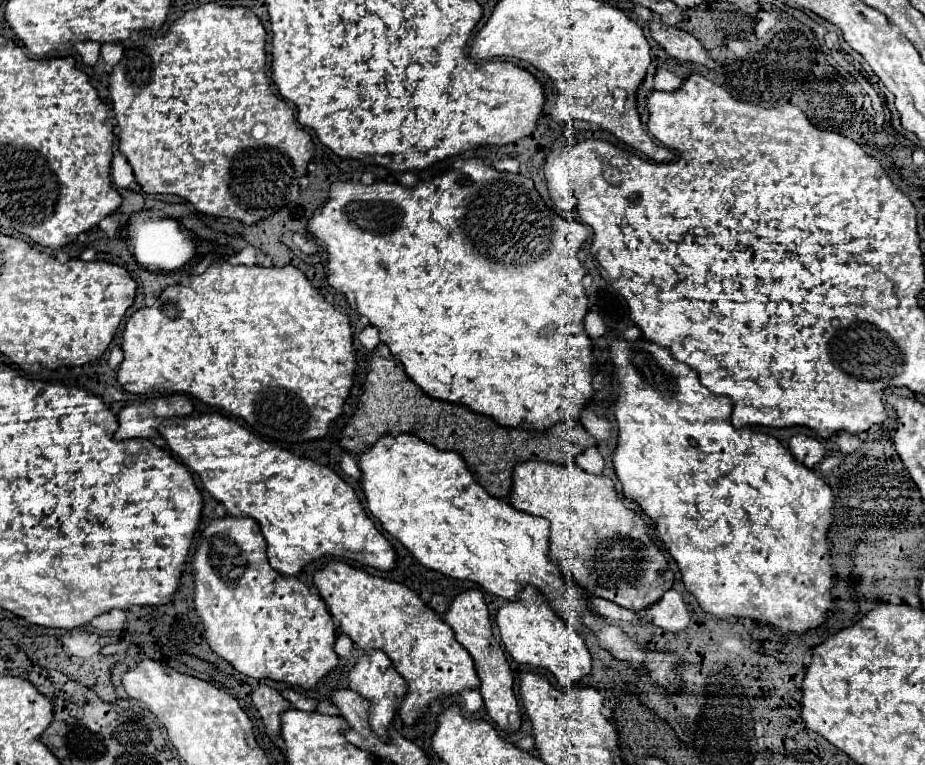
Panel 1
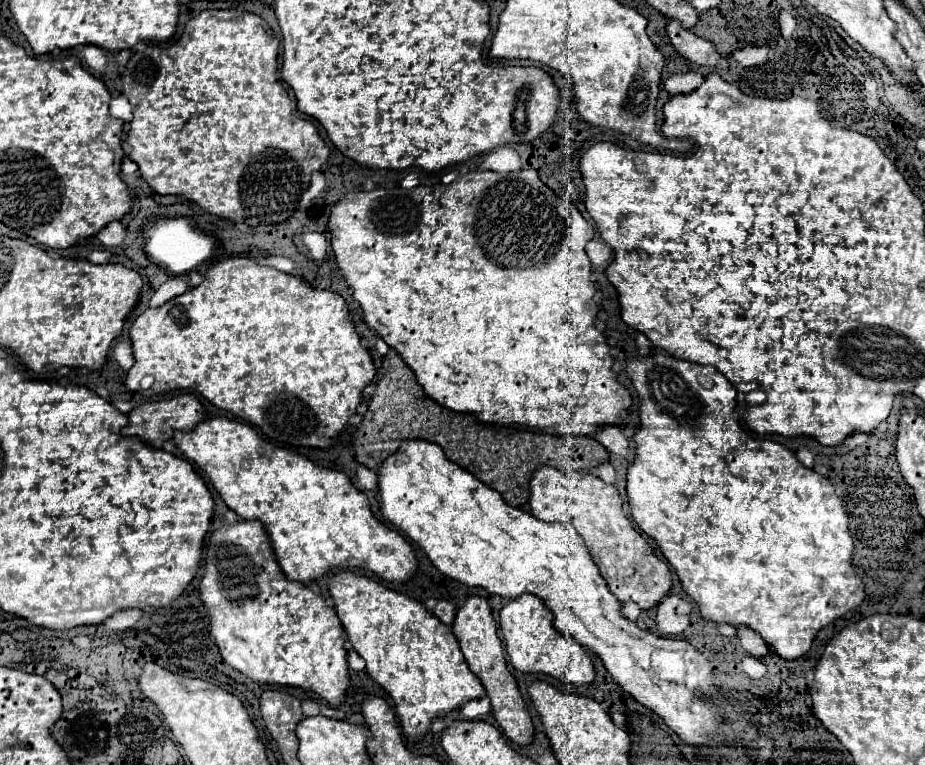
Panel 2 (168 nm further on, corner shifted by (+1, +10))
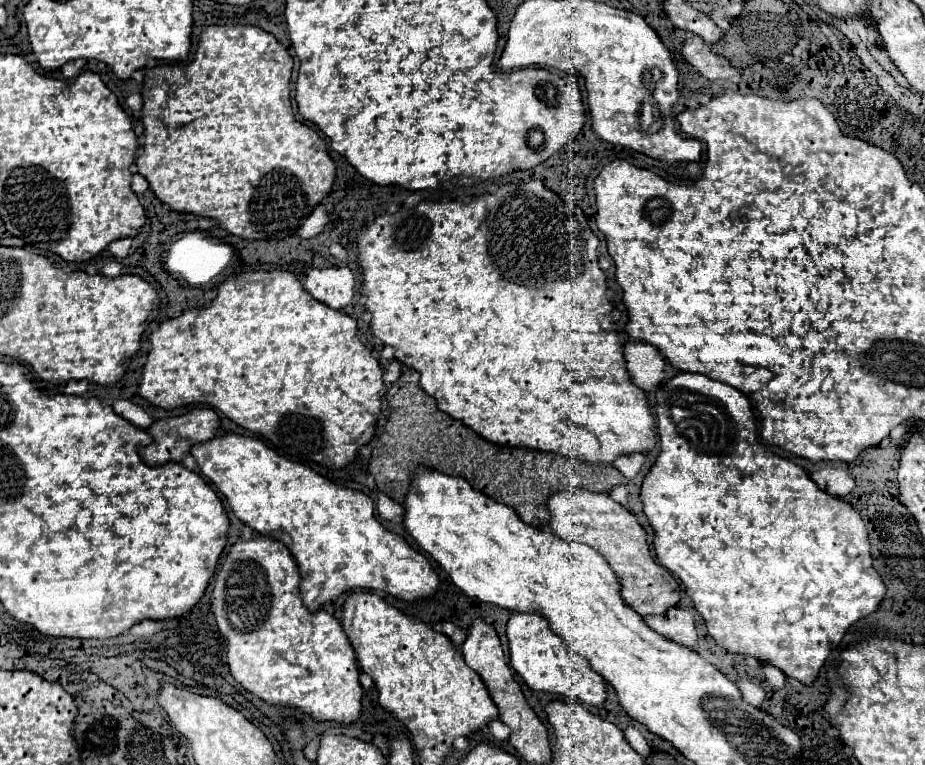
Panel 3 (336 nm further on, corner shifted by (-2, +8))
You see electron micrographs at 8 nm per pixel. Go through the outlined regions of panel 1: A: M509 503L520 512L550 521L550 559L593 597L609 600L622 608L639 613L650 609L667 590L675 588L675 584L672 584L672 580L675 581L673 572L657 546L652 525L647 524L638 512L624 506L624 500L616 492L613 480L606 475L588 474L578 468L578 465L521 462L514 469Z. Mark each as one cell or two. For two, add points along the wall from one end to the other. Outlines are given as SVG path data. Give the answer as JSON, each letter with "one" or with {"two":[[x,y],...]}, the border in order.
{"A":"one"}

